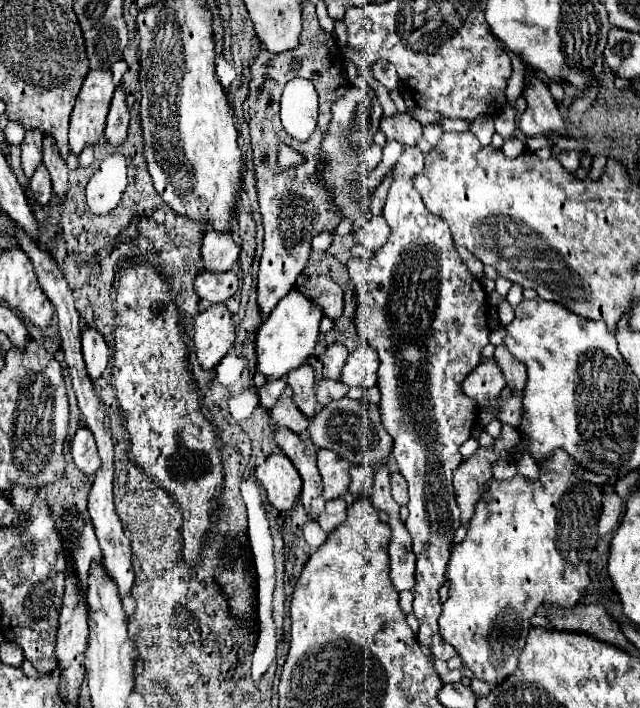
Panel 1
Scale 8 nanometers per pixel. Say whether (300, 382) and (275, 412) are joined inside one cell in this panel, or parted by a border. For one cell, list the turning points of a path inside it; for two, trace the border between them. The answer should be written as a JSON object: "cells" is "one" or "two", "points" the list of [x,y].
{"cells":"two","points":[[287,385],[290,385],[293,389],[293,400],[298,409],[306,417],[312,418]]}

